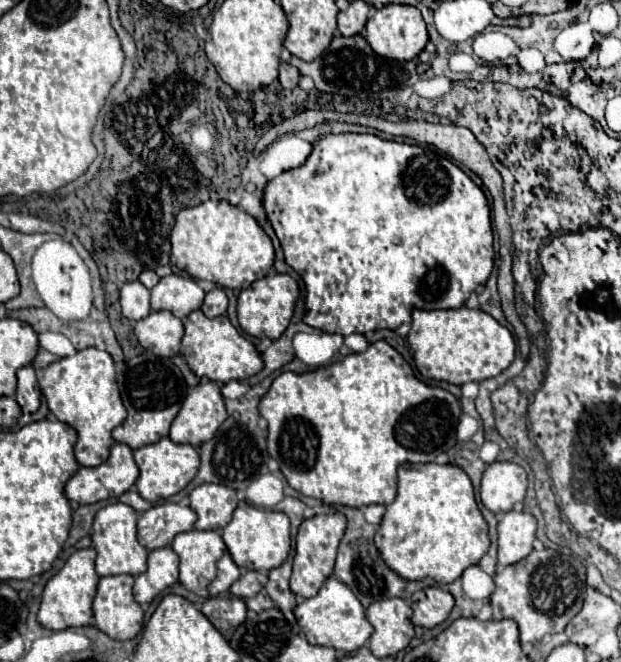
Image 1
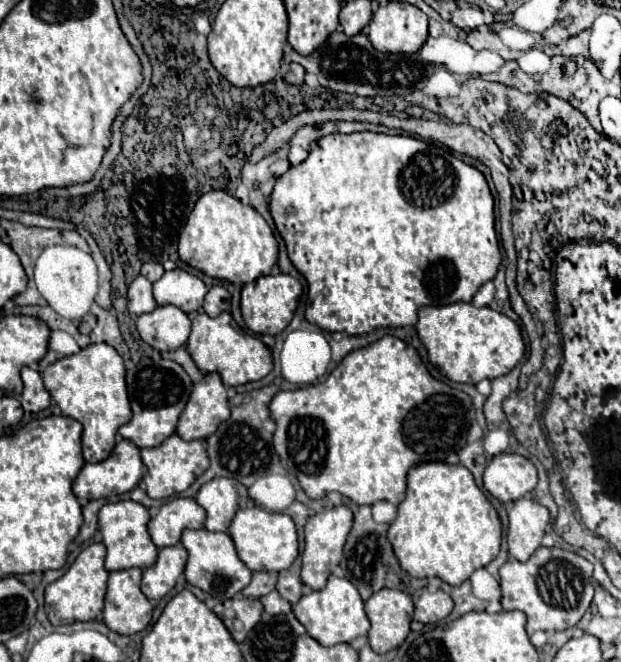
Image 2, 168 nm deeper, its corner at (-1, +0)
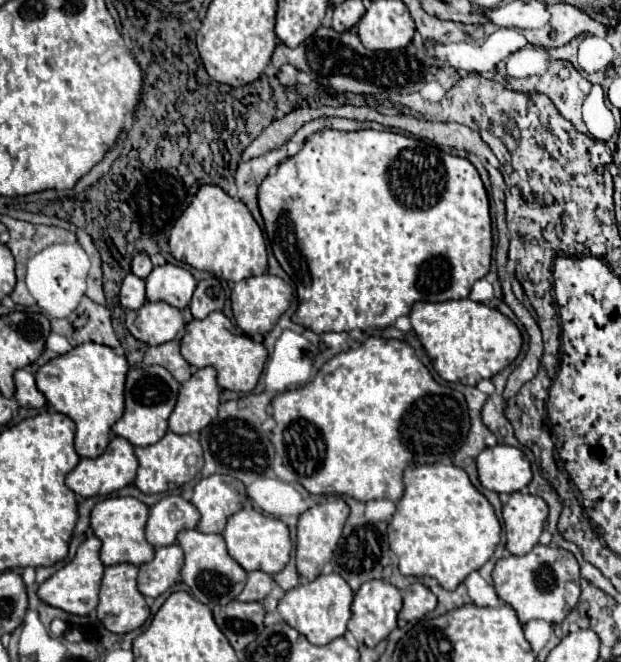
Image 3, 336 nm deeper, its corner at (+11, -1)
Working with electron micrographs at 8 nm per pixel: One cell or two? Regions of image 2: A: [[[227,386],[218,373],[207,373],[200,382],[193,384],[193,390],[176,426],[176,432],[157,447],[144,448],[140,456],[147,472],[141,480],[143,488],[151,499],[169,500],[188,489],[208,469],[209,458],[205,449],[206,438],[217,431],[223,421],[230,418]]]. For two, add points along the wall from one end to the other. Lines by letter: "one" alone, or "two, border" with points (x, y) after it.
A: two, border (175, 434), (184, 440), (201, 439), (203, 441)

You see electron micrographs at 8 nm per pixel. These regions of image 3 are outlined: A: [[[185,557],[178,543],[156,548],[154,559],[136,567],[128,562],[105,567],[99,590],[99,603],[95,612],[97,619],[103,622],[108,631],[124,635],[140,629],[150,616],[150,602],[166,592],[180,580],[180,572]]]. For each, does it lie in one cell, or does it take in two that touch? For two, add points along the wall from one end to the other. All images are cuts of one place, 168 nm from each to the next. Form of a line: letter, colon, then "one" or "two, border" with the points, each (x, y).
A: two, border (139, 567), (136, 586), (148, 600)

